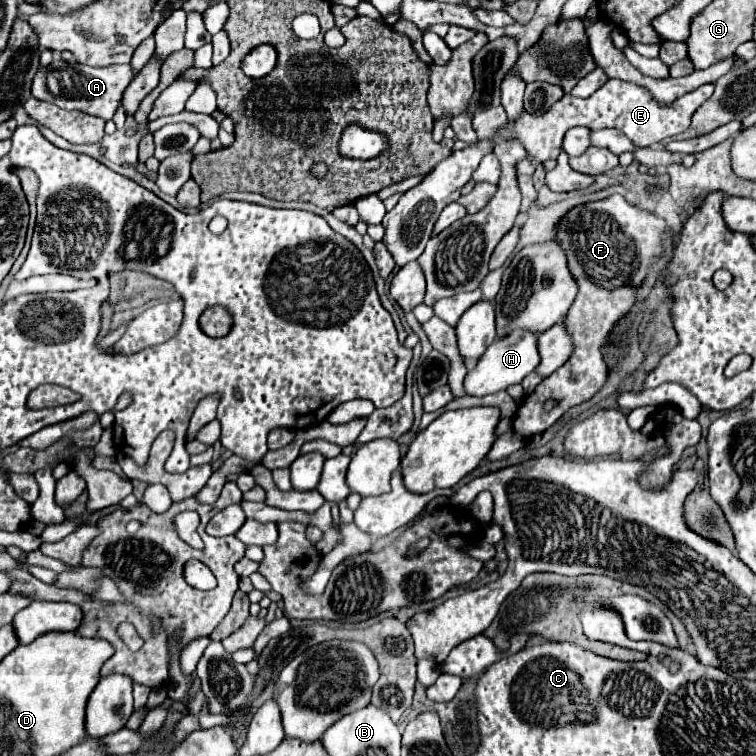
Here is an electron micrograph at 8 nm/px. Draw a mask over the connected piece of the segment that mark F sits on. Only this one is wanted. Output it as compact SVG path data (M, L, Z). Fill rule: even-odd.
M622 195L580 205L562 219L556 231L556 241L566 251L568 267L578 281L576 301L566 315L566 327L574 339L574 353L518 407L512 421L516 433L526 439L536 433L544 433L570 407L592 399L604 387L608 381L604 345L608 343L618 321L626 317L636 303L636 285L646 279L652 257L662 257L664 243L672 237L674 231L668 229L664 219L630 205ZM548 399L558 399L558 405L550 411L544 411L544 403Z

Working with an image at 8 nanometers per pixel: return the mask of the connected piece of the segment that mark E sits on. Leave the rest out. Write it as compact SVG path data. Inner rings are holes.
M610 79L594 95L590 95L586 99L564 95L550 111L546 111L542 115L530 115L524 111L522 117L516 123L508 123L500 131L500 135L508 137L508 139L510 137L518 139L518 143L522 143L526 151L530 151L530 155L534 157L536 163L542 163L546 159L556 159L562 151L562 139L564 139L566 131L576 125L588 127L592 131L608 129L608 127L620 129L638 147L650 147L668 137L684 133L690 127L690 119L692 119L694 111L712 95L712 91L714 91L714 85L702 85L696 91L682 95L682 99L676 99L674 103L664 105L664 103L658 103L654 99L654 95L650 95L650 91L642 85L626 83L620 79Z

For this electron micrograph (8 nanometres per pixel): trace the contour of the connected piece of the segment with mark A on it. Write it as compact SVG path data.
M62 59L54 61L46 69L38 71L32 83L32 95L40 101L50 101L62 109L76 109L100 119L112 119L124 89L134 79L132 65L108 65L108 67L90 67L80 63L66 63Z

